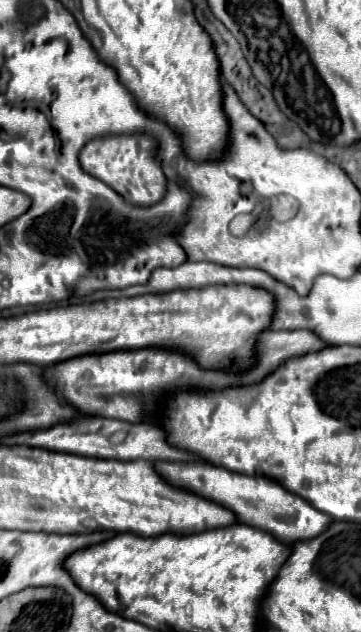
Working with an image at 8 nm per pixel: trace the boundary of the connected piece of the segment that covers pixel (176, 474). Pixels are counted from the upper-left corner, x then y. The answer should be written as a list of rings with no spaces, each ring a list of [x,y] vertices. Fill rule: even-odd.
[[[157,463],[157,471],[163,473],[163,477],[173,483],[181,485],[183,489],[191,489],[201,497],[207,497],[227,509],[231,509],[241,523],[247,523],[255,529],[265,529],[271,533],[279,543],[283,545],[295,545],[297,541],[309,541],[319,537],[327,531],[331,517],[325,513],[319,513],[311,503],[307,503],[303,497],[283,489],[277,481],[271,481],[267,477],[249,477],[239,475],[233,471],[227,471],[223,467],[215,465],[201,465],[201,463]]]

